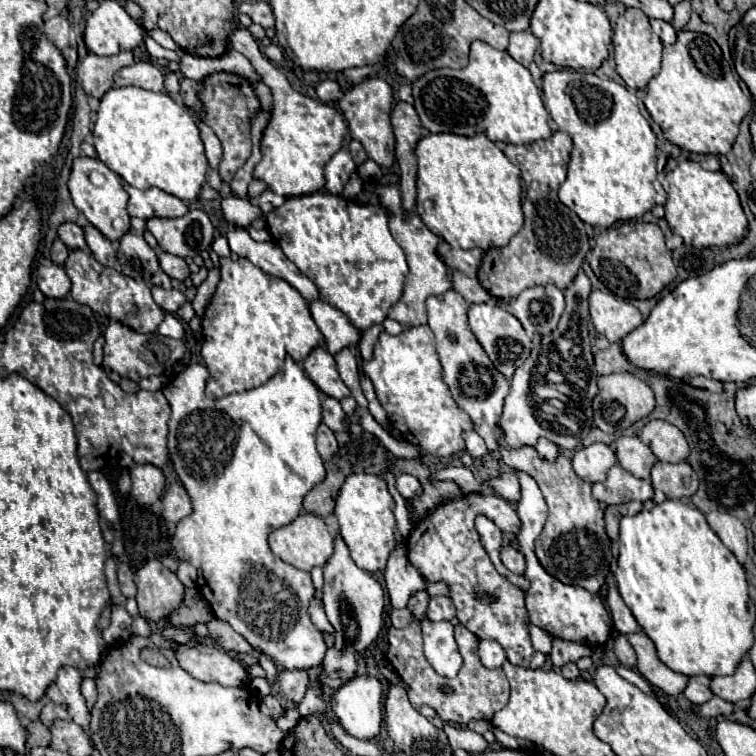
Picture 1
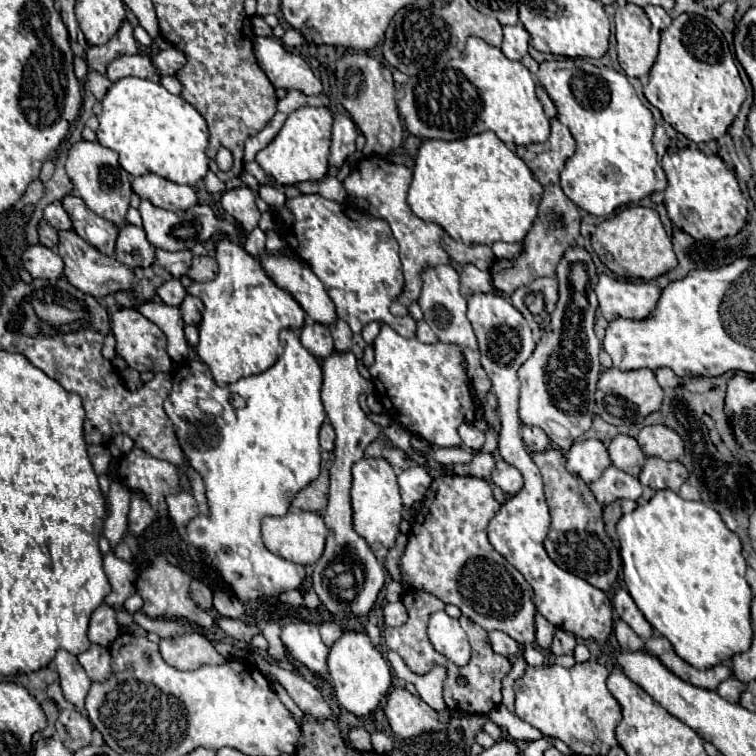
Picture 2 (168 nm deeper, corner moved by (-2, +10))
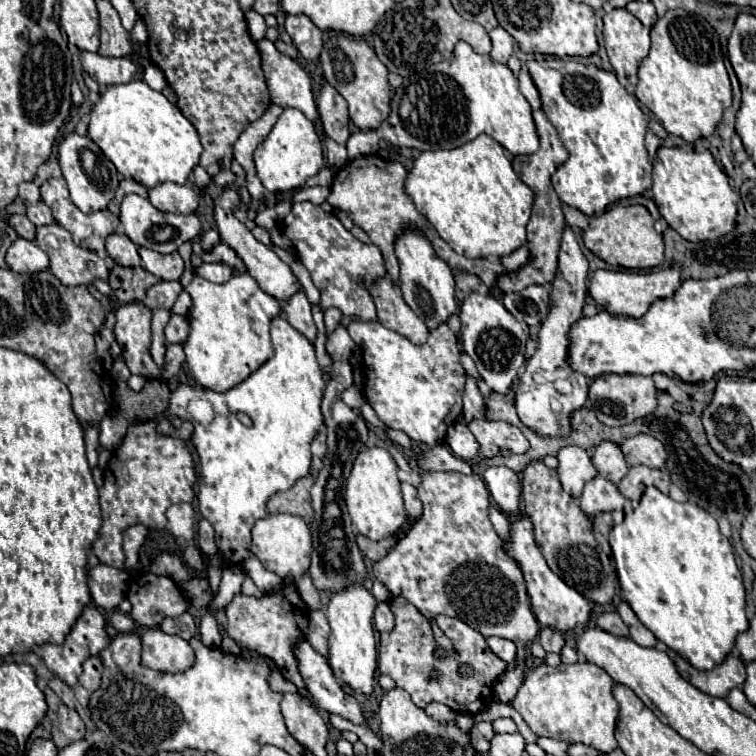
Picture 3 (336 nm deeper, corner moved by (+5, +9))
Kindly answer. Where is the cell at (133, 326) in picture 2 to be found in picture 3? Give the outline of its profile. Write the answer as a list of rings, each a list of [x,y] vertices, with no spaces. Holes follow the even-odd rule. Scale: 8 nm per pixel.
[[[127,303],[121,305],[115,313],[117,323],[115,323],[115,339],[123,349],[123,359],[133,375],[139,375],[143,379],[161,379],[161,369],[153,363],[149,347],[151,347],[151,309],[145,307],[143,303]]]

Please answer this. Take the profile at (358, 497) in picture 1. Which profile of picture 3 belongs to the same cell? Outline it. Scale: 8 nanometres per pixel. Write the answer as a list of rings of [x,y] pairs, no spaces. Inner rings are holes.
[[[371,447],[357,455],[351,469],[351,477],[347,481],[345,503],[355,529],[373,541],[395,535],[395,531],[407,521],[401,497],[401,483],[397,479],[397,465],[389,451],[381,447]]]

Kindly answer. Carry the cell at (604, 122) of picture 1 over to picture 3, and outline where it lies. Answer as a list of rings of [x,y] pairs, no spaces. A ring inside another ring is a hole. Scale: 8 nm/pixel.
[[[559,57],[531,59],[527,67],[539,89],[543,111],[569,151],[569,159],[551,175],[555,193],[563,203],[585,215],[601,215],[607,205],[651,188],[652,159],[657,149],[645,147],[649,116],[623,89],[615,73]]]

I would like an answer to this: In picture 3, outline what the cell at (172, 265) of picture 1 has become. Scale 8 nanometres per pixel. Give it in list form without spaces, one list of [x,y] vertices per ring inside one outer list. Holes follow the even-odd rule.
[[[139,249],[139,255],[143,259],[143,267],[161,281],[177,281],[185,271],[185,263],[177,251],[163,255],[151,249]]]

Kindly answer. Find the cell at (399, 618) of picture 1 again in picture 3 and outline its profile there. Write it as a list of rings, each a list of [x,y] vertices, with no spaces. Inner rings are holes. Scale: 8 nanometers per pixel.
[[[377,603],[373,621],[375,621],[375,627],[377,627],[379,633],[391,631],[395,627],[395,619],[393,619],[393,613],[391,613],[391,609],[389,609],[387,603]]]

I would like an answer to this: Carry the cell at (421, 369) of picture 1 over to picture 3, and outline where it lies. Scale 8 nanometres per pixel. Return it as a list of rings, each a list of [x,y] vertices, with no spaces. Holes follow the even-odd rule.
[[[363,321],[351,323],[349,335],[363,351],[365,361],[365,397],[367,403],[373,407],[381,423],[391,429],[399,429],[411,437],[415,443],[425,443],[435,447],[445,441],[445,433],[451,424],[455,423],[462,412],[463,385],[465,385],[465,369],[459,361],[457,337],[449,331],[447,323],[441,323],[429,333],[429,339],[423,345],[415,345],[407,341],[407,337],[399,335],[383,327],[379,321]]]

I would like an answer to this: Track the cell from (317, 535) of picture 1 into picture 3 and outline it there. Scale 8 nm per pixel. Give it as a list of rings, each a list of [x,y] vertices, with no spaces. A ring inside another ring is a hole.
[[[267,515],[263,519],[259,519],[253,529],[251,529],[251,553],[263,563],[263,567],[267,571],[277,573],[281,579],[297,579],[301,577],[307,569],[309,569],[309,561],[311,561],[311,533],[307,523],[301,517],[295,515]]]

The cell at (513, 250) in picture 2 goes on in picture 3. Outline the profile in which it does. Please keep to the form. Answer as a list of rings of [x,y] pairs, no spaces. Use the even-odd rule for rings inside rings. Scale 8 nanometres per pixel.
[[[523,245],[523,247],[519,247],[517,251],[513,251],[511,255],[503,257],[501,263],[503,263],[503,267],[505,267],[507,271],[517,271],[519,267],[523,267],[523,265],[529,263],[529,249]]]

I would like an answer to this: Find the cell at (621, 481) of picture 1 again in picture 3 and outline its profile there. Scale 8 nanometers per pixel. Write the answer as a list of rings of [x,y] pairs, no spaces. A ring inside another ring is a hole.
[[[603,477],[591,479],[591,481],[585,485],[583,495],[579,497],[581,511],[583,511],[587,517],[595,517],[595,515],[605,513],[605,511],[623,509],[625,501],[627,501],[627,499],[619,493],[617,485],[613,485],[611,481],[603,479]]]

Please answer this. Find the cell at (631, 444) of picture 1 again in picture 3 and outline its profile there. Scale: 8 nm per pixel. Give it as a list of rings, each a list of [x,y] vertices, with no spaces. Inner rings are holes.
[[[611,441],[599,443],[595,447],[593,455],[591,455],[591,461],[593,461],[597,473],[603,479],[607,479],[607,481],[611,481],[615,485],[627,475],[627,469],[629,469],[627,461],[625,461],[625,457],[623,457],[623,453],[619,449],[619,445],[615,445]]]

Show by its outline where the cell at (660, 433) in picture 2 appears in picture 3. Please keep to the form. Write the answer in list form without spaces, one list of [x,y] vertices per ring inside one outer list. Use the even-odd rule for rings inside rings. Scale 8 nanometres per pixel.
[[[635,435],[621,445],[625,461],[629,465],[647,465],[651,469],[663,469],[667,461],[665,447],[651,435]]]

